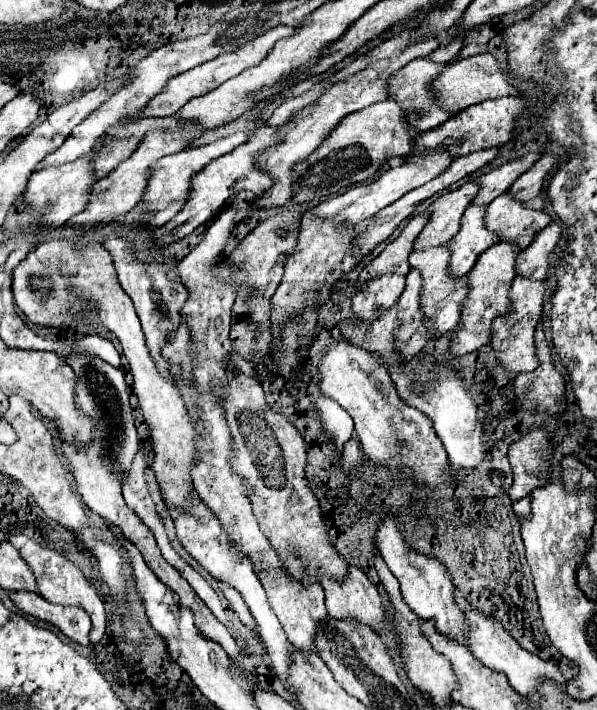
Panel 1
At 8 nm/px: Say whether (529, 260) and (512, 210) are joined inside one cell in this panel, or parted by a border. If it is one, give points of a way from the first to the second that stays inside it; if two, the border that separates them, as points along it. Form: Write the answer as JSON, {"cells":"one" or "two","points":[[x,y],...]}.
{"cells":"two","points":[[521,250],[531,245],[536,233],[547,227],[552,220]]}

